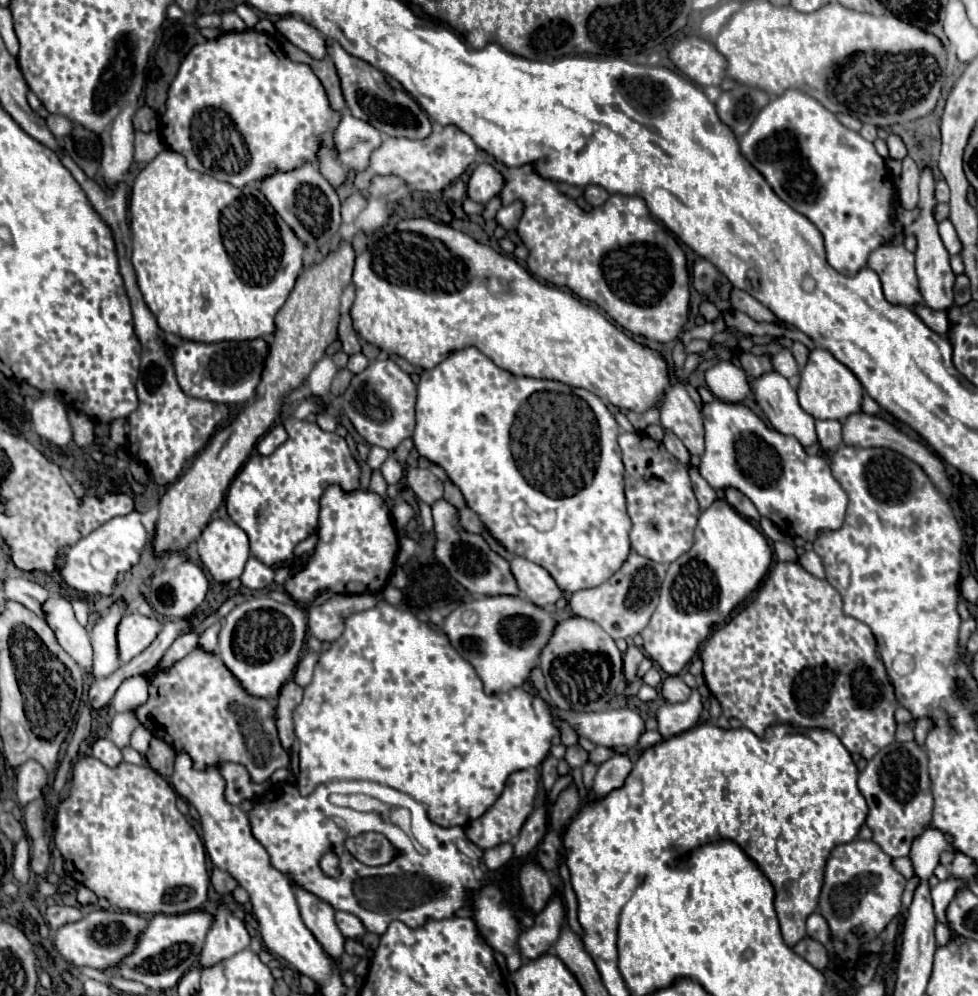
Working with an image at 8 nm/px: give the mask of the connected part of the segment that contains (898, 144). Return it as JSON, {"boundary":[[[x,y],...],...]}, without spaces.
{"boundary":[[[889,134],[885,142],[887,142],[887,146],[889,146],[889,156],[891,156],[891,158],[897,158],[897,160],[903,160],[903,158],[905,158],[907,150],[905,150],[905,144],[903,144],[901,136]]]}

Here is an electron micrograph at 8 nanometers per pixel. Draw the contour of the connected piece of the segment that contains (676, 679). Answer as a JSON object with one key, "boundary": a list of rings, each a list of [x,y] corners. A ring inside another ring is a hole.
{"boundary":[[[667,676],[661,686],[661,694],[667,702],[685,702],[691,694],[691,688],[681,680],[681,676]]]}

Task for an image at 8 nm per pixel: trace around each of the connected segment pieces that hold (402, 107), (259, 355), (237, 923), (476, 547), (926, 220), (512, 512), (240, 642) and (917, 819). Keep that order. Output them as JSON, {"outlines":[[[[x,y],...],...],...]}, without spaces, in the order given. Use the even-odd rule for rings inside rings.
{"outlines":[[[[325,38],[327,44],[327,58],[333,60],[339,82],[341,82],[341,92],[345,98],[345,106],[349,112],[375,126],[381,134],[391,136],[391,138],[409,138],[409,140],[421,140],[431,134],[431,122],[427,114],[421,110],[421,106],[405,92],[405,90],[395,90],[389,86],[385,80],[385,74],[381,70],[375,70],[369,62],[363,62],[361,58],[355,58],[347,54],[339,42]]],[[[263,338],[245,342],[217,342],[217,344],[181,340],[173,350],[173,362],[177,370],[177,380],[189,396],[211,402],[237,404],[255,398],[267,354],[269,344]]],[[[221,906],[207,934],[207,940],[199,958],[199,966],[201,968],[215,966],[231,958],[233,954],[249,948],[249,944],[251,944],[251,938],[245,924],[231,914],[229,906]]],[[[437,500],[431,504],[433,512],[433,532],[435,532],[435,558],[447,568],[449,576],[455,578],[471,594],[497,596],[497,594],[519,594],[517,582],[511,574],[509,562],[489,548],[481,534],[471,534],[459,526],[459,512],[447,500]]],[[[923,170],[921,172],[921,182],[919,182],[919,208],[921,214],[919,218],[913,222],[911,230],[917,238],[917,252],[915,252],[915,268],[919,281],[919,290],[923,296],[923,302],[931,310],[949,310],[953,306],[953,274],[951,266],[949,266],[949,252],[945,250],[939,232],[937,232],[937,222],[933,218],[933,206],[937,204],[933,198],[933,190],[935,190],[935,180],[931,170]]],[[[473,346],[451,352],[441,364],[421,374],[417,426],[413,432],[417,452],[447,472],[463,492],[467,506],[479,514],[509,552],[547,568],[567,594],[599,586],[629,556],[631,520],[625,510],[623,462],[617,436],[619,424],[593,392],[557,380],[515,376],[495,366]],[[549,512],[551,520],[543,520]]],[[[269,596],[249,598],[225,616],[219,632],[219,656],[249,694],[275,700],[299,662],[305,632],[305,612],[299,608],[275,602]]],[[[917,742],[889,744],[867,762],[865,770],[859,774],[857,786],[869,806],[865,824],[873,832],[873,842],[879,844],[881,850],[891,858],[907,856],[913,838],[919,836],[931,822],[933,796],[925,748]]]]}

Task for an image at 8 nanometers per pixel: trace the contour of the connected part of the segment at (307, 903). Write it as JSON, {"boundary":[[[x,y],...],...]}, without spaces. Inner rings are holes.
{"boundary":[[[295,888],[295,896],[301,918],[311,934],[315,934],[315,940],[323,946],[323,950],[327,950],[327,954],[331,954],[331,958],[341,958],[345,938],[335,924],[335,910],[307,890]]]}

